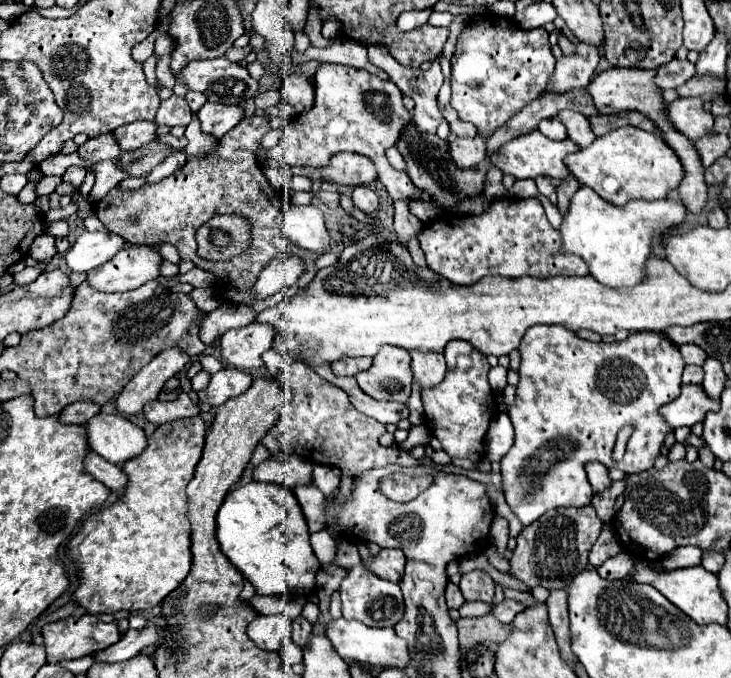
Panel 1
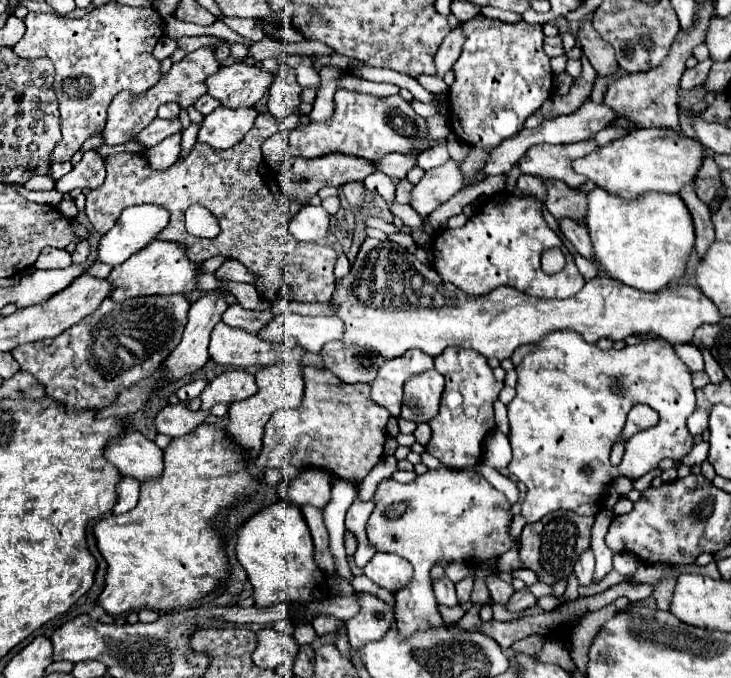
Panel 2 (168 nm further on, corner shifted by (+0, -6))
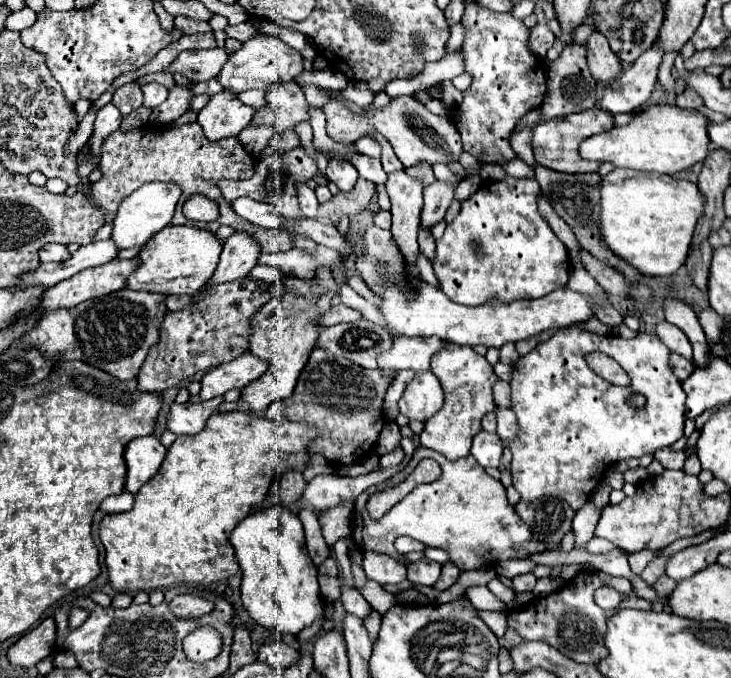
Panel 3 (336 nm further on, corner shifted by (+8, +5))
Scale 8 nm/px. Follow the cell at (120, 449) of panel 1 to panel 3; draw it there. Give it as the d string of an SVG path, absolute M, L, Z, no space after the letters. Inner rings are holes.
M153 435L137 437L127 445L125 449L125 461L127 461L125 489L131 495L137 495L137 491L159 473L165 453L167 449Z

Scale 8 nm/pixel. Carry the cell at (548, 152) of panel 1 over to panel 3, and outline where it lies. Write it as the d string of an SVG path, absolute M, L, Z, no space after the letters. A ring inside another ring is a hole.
M591 107L587 111L581 113L571 113L563 119L553 119L547 123L539 123L533 131L533 153L535 153L535 161L543 167L549 167L553 171L561 171L561 173L587 173L587 171L597 171L599 169L599 161L587 161L583 157L579 157L579 145L581 141L585 141L589 135L595 133L603 133L607 129L613 127L613 113L603 113L603 109L599 107Z

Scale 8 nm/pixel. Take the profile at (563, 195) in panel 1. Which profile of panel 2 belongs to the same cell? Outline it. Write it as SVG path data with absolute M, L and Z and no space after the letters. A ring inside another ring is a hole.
M561 218L559 220L559 228L563 232L563 236L575 246L575 250L589 258L593 256L593 250L591 250L591 242L589 242L589 234L587 234L587 226L583 222L577 222L573 218Z

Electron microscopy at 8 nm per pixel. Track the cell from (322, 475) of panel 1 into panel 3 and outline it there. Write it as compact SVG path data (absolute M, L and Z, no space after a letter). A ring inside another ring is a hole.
M341 579L341 601L349 613L355 613L359 619L365 619L371 613L371 605L363 599L363 595L355 589L349 589L343 585L345 581Z

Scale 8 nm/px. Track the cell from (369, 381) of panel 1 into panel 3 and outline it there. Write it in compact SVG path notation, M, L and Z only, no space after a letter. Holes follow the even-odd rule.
M395 337L391 351L379 355L379 369L387 377L403 369L427 371L431 357L443 347L439 337Z

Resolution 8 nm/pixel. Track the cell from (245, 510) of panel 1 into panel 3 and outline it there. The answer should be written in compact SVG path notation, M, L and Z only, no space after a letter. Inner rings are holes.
M273 505L263 511L257 511L245 517L231 533L231 545L235 549L237 561L243 569L241 583L241 599L247 613L263 627L276 630L281 634L297 635L305 627L309 627L317 617L323 615L323 599L317 583L317 567L313 565L303 537L303 525L295 513L287 507Z

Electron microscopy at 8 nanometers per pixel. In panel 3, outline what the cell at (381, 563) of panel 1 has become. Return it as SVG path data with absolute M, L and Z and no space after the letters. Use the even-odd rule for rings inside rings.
M365 551L363 557L363 571L369 579L387 585L399 585L401 581L407 579L407 567L403 561L391 557L391 555L383 555L383 553L375 553L375 551Z

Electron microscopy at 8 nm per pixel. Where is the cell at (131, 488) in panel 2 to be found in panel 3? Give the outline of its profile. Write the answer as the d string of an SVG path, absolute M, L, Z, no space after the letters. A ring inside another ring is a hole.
M123 491L121 495L107 497L107 499L101 503L101 511L103 511L105 515L109 515L109 513L121 513L121 511L133 509L133 503L135 503L133 495L127 493L127 491Z

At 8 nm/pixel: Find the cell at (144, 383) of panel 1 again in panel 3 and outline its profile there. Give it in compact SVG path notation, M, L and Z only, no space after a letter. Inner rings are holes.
M235 231L223 245L221 261L209 283L225 283L247 277L249 271L257 265L257 257L261 255L259 241L251 237L251 233Z

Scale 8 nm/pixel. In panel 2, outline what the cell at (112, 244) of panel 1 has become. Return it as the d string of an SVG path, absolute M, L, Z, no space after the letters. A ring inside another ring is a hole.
M143 204L143 206L129 206L121 212L119 220L115 222L115 226L101 236L97 248L95 248L95 260L101 264L111 264L117 266L121 262L125 262L131 254L139 252L143 246L147 246L151 240L155 240L155 236L167 226L169 222L169 212L161 206L153 206L153 204Z

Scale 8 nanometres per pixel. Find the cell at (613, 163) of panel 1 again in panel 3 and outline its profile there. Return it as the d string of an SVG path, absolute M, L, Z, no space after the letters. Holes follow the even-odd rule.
M651 105L635 115L631 123L585 139L579 151L581 157L591 161L609 161L615 167L671 175L685 171L707 157L711 145L711 139L707 135L709 123L709 117L695 109L679 109L677 105Z

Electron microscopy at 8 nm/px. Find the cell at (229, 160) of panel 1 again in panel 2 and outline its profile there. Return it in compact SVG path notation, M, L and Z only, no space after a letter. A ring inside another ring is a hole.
M259 114L253 128L237 146L229 150L215 150L207 144L195 144L183 162L175 162L171 168L161 172L151 170L139 154L125 152L109 156L105 160L107 178L103 186L87 194L85 214L93 230L99 234L109 232L125 206L157 204L167 208L171 214L167 228L161 232L161 240L183 244L191 262L199 264L213 256L225 256L241 262L257 276L253 286L257 288L257 294L265 298L265 302L287 298L289 290L283 280L283 268L305 264L309 272L307 284L311 290L311 302L329 302L335 288L333 266L337 252L331 246L305 244L291 236L283 224L283 214L289 208L289 200L283 196L283 192L279 192L279 184L271 180L263 164L261 144L279 130L277 124L279 122L275 116ZM191 204L205 206L219 220L221 232L215 238L197 238L185 230L185 210Z

